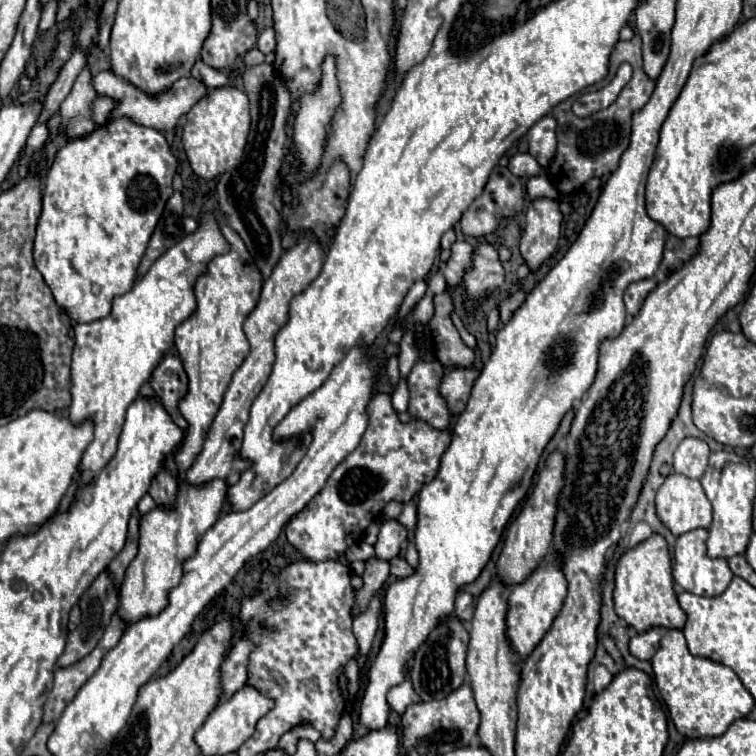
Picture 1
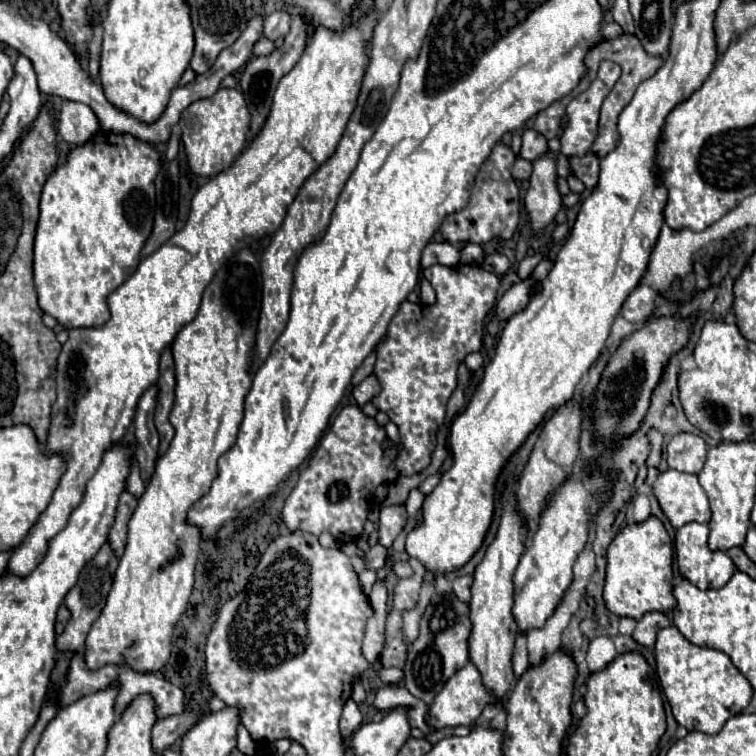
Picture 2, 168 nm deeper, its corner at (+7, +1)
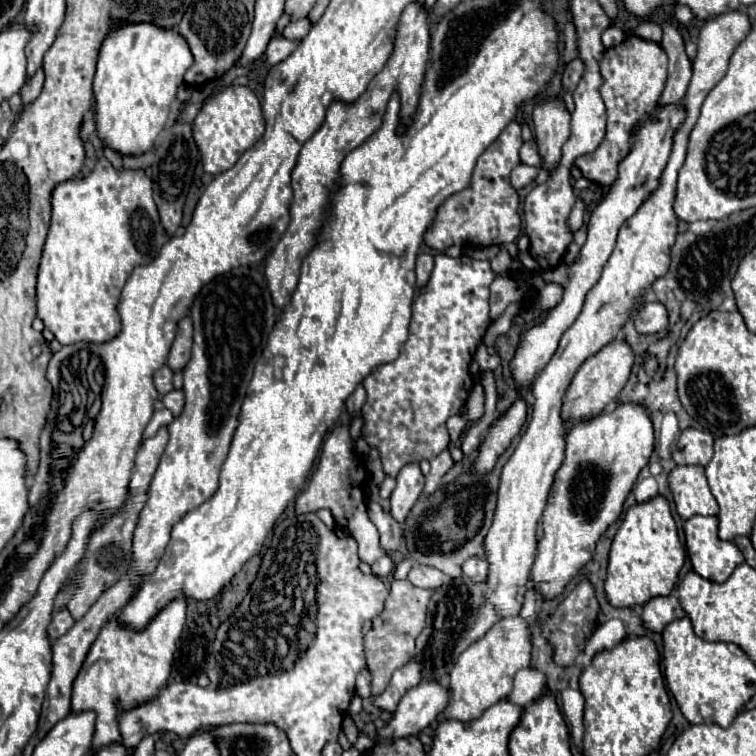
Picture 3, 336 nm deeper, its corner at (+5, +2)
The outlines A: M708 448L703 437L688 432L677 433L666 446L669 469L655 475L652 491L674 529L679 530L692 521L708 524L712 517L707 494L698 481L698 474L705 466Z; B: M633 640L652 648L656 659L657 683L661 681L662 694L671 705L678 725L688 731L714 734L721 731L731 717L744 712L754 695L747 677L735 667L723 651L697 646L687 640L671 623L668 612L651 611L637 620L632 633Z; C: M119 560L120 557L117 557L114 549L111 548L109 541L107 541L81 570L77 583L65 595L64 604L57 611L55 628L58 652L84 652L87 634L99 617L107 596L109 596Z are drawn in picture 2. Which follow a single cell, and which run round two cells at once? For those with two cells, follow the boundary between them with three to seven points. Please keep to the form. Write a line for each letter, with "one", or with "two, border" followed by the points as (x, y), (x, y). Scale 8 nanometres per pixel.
A: two, border (669, 468), (683, 471), (697, 474)
B: two, border (671, 623), (662, 627), (656, 633), (653, 648)
C: two, border (64, 604), (69, 612), (69, 617), (64, 628), (57, 635)

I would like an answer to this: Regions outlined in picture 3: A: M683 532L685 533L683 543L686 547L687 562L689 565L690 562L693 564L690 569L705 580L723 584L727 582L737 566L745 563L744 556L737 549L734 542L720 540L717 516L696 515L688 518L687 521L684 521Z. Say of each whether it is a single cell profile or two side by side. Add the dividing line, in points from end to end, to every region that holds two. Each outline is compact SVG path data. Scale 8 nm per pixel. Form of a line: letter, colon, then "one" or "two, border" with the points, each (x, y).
A: one

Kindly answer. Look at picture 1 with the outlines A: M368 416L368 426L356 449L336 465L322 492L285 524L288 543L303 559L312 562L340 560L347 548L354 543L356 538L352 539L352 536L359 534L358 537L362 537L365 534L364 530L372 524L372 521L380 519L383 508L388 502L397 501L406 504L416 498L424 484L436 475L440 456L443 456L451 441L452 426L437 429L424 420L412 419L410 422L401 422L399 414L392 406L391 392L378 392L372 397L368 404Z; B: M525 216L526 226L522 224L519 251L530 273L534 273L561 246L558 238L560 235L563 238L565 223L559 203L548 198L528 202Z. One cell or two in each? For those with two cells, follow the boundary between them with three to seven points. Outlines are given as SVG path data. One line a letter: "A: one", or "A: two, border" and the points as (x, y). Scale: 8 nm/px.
A: one
B: one

